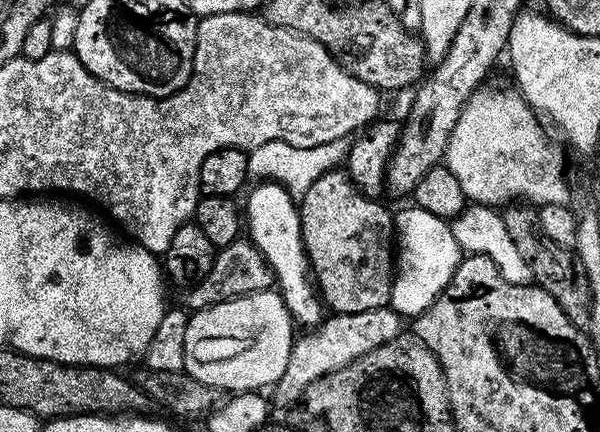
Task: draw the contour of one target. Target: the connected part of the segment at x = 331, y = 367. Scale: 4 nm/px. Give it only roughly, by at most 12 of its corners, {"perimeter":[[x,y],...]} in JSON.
{"perimeter":[[388,306],[332,314],[293,341],[277,404],[401,337]]}

